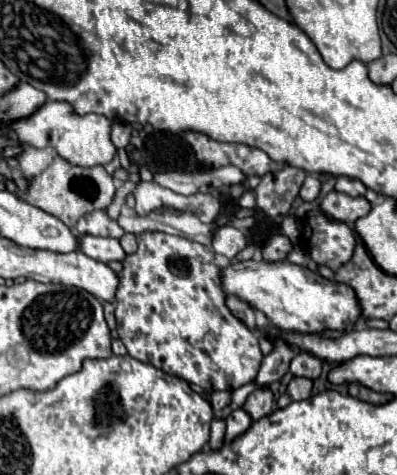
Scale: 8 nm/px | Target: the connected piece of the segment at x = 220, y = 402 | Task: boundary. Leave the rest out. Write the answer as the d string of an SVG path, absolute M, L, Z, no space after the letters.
M213 391L209 396L209 401L215 411L221 410L231 402L230 391Z

